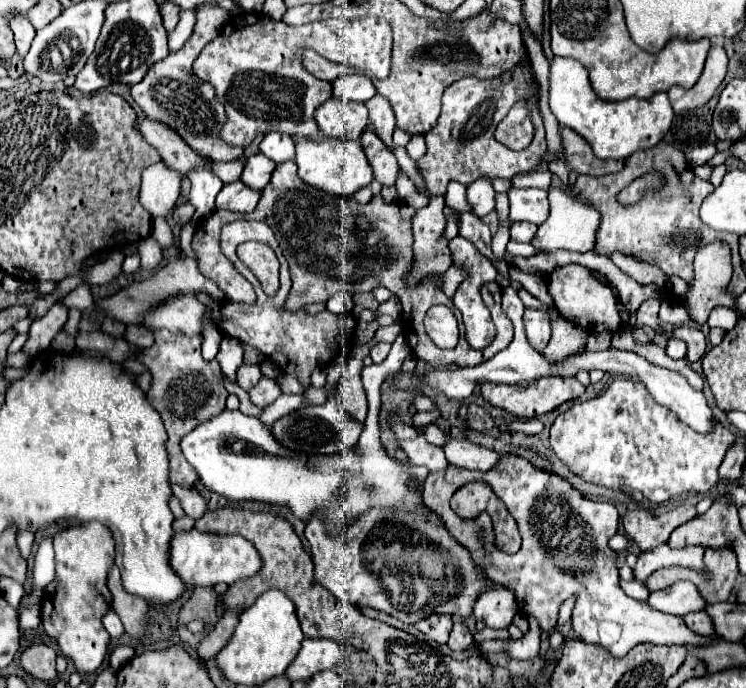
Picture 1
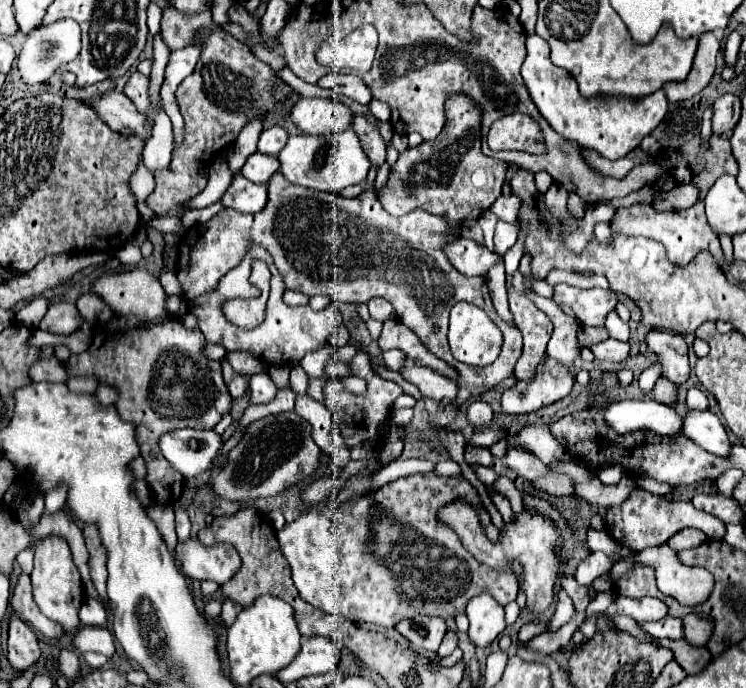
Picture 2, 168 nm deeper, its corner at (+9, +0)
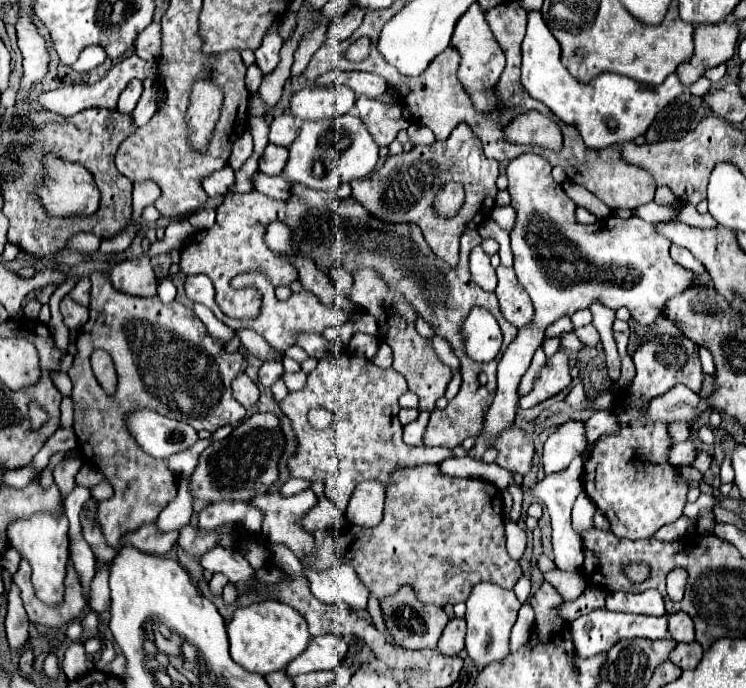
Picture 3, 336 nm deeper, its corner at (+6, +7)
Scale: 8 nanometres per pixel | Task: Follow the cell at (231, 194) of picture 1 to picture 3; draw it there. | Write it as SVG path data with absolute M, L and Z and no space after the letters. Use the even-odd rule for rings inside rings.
M255 172L251 182L253 182L253 190L257 190L265 196L271 196L271 198L277 198L277 200L289 198L291 182L283 180L281 176L269 176L269 174L263 174L263 172Z

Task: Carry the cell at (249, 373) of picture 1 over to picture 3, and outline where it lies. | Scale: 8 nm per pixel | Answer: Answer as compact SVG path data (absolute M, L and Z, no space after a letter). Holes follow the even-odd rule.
M239 374L231 386L233 386L235 400L241 402L245 408L251 408L259 400L259 388L247 374Z

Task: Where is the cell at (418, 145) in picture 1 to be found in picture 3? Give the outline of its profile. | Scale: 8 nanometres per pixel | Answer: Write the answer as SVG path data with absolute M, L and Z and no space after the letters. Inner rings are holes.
M413 122L409 128L407 128L407 134L409 134L409 142L413 146L417 144L431 144L435 140L435 134L427 128L427 126L421 126L417 122Z

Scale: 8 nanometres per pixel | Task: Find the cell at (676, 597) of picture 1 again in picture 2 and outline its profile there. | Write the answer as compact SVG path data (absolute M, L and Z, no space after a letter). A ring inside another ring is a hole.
M618 597L616 599L616 613L628 615L636 621L658 621L666 617L668 607L656 599L656 597L644 597L644 599L628 599L628 597Z

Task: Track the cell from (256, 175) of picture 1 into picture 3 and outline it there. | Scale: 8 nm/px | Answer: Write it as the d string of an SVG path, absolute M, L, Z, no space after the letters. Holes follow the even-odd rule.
M267 144L261 160L259 160L259 170L265 174L281 174L283 164L287 162L287 148Z

